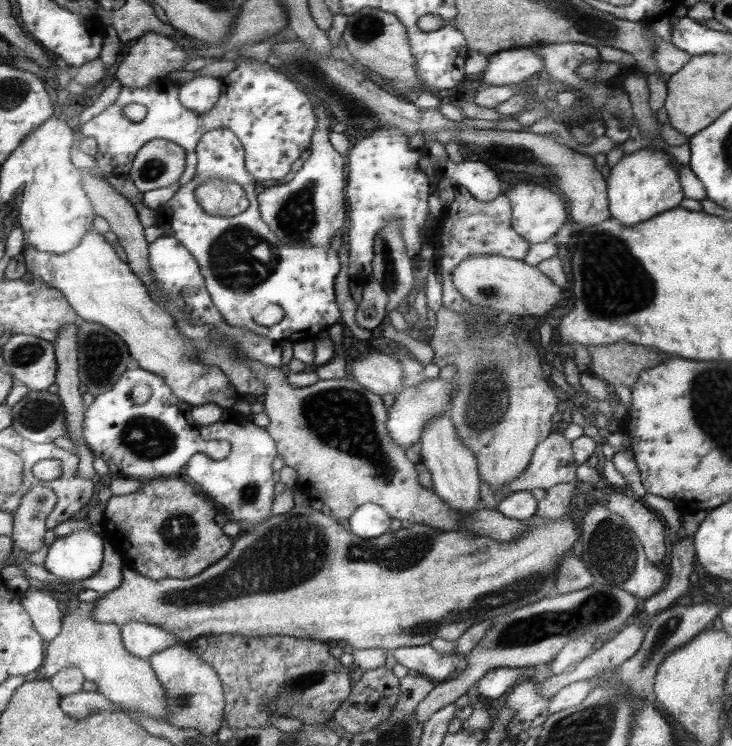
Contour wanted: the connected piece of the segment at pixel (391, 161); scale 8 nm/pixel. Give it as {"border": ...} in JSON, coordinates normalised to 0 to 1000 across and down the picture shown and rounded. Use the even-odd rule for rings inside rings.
{"border":[[[533,170],[533,173],[523,173],[519,176],[511,176],[504,184],[497,185],[495,189],[486,192],[484,194],[484,200],[478,201],[478,205],[475,206],[475,241],[473,245],[473,253],[471,253],[471,263],[474,265],[474,276],[478,277],[478,308],[475,314],[475,319],[478,320],[478,338],[477,338],[477,361],[475,367],[480,373],[484,373],[484,370],[489,370],[492,375],[496,375],[497,378],[505,373],[505,367],[510,367],[510,327],[511,320],[515,316],[515,311],[530,298],[530,296],[544,296],[545,302],[548,303],[548,312],[551,314],[551,318],[553,319],[553,324],[556,327],[556,335],[560,340],[560,345],[567,346],[568,357],[574,357],[574,343],[571,343],[571,338],[574,338],[574,332],[577,332],[577,323],[585,324],[592,319],[590,311],[581,311],[581,319],[575,319],[575,303],[581,299],[582,291],[585,290],[585,265],[590,263],[590,257],[596,255],[596,241],[593,240],[593,233],[598,236],[598,228],[596,228],[596,220],[598,217],[607,217],[607,216],[598,216],[598,213],[593,213],[593,210],[586,208],[586,204],[582,198],[578,200],[570,200],[563,201],[559,198],[559,182],[555,182],[553,176],[546,176],[546,173],[538,173],[538,170]]]}

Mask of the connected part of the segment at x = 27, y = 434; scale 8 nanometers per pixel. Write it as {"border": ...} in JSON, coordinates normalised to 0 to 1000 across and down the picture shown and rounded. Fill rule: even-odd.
{"border":[[[38,524],[19,546],[16,546],[15,572],[33,587],[48,594],[71,594],[82,584],[92,584],[89,572],[90,550],[78,528],[67,524]]]}

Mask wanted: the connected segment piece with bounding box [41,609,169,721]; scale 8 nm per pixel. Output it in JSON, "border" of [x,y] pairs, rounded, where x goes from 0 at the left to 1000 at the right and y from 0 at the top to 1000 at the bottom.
{"border":[[[108,816],[89,823],[85,834],[82,851],[64,863],[57,903],[71,908],[94,893],[105,893],[115,910],[128,914],[131,926],[154,941],[160,949],[184,952],[194,960],[213,965],[228,965],[231,944],[227,925],[202,885],[191,883],[172,873],[165,842],[153,835],[131,835],[124,823],[113,822]]]}

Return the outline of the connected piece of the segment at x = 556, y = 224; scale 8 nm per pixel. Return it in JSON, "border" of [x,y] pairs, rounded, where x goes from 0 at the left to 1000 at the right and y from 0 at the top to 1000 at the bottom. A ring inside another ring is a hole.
{"border":[[[710,240],[702,249],[691,252],[691,267],[701,280],[699,299],[708,314],[724,327],[738,327],[754,322],[776,295],[773,271],[768,263],[740,247]]]}

